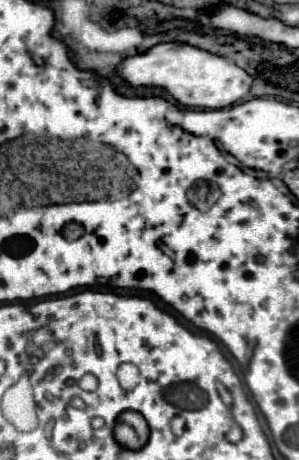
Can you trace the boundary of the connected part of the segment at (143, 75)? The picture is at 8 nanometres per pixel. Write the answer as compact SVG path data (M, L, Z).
M162 43L146 53L126 57L116 73L130 87L152 87L170 93L184 107L200 107L200 109L222 109L240 101L252 85L252 77L234 65L232 61L208 53L204 49L186 45L186 43Z

